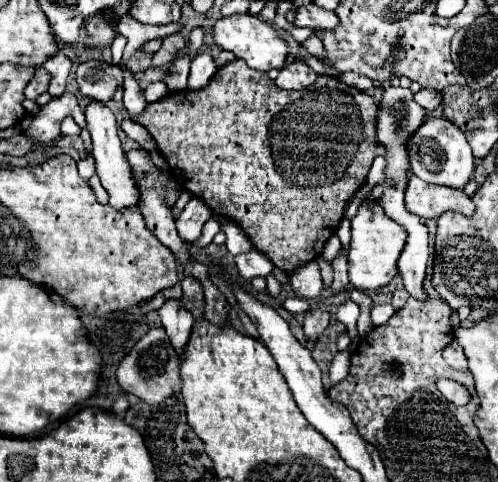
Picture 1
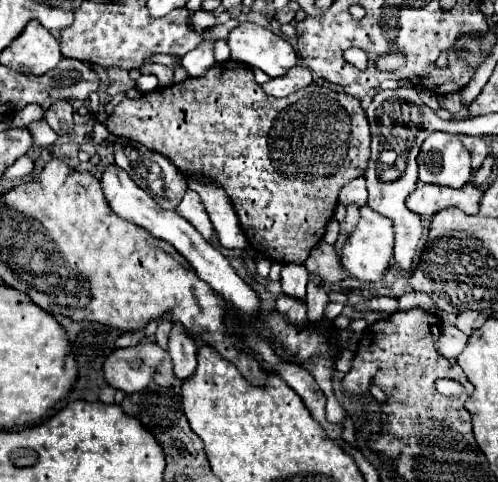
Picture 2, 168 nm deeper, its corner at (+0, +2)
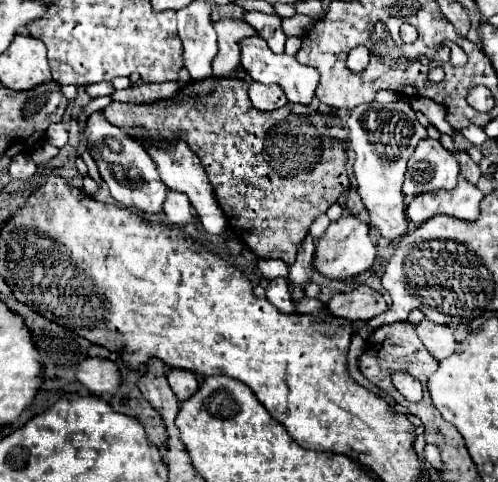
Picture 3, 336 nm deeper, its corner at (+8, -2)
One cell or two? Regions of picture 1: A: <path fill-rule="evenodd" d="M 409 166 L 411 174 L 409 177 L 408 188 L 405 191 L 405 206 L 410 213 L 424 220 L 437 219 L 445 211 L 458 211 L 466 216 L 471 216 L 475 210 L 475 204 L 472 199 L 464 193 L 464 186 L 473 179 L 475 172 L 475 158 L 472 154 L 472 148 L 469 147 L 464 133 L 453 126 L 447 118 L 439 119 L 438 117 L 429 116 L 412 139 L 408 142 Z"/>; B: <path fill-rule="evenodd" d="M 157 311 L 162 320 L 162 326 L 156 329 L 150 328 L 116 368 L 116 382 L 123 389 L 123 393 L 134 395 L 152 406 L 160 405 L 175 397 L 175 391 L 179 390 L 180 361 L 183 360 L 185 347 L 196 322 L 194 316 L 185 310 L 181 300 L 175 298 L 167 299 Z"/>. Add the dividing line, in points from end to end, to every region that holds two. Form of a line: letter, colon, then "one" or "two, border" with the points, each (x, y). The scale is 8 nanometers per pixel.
A: two, border (411, 174), (428, 183), (463, 189)
B: two, border (162, 326), (162, 330), (168, 337), (169, 343), (180, 360)

